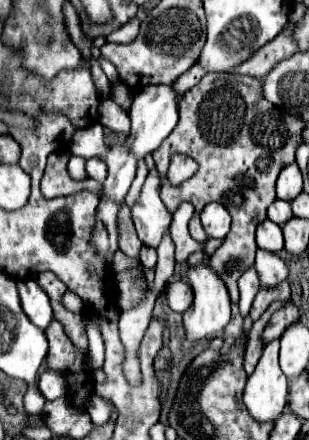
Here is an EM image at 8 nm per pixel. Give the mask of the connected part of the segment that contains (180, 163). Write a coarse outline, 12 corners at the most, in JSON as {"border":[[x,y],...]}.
{"border":[[172,156],[168,178],[172,184],[188,180],[196,162]]}

